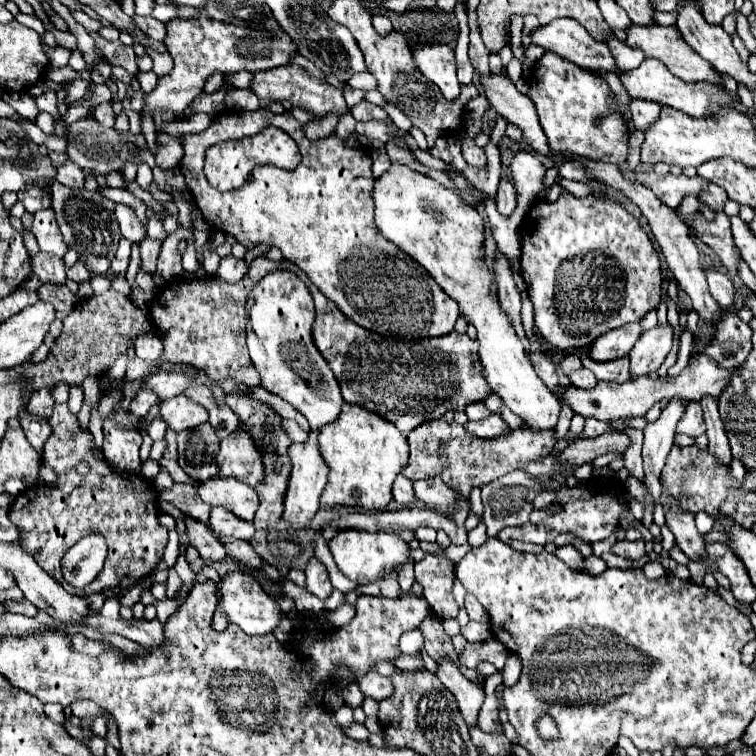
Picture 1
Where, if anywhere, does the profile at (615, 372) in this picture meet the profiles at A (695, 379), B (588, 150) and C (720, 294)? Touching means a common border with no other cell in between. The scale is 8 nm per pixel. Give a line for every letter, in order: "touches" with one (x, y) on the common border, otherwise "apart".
A: touches (613, 381)
B: apart
C: apart

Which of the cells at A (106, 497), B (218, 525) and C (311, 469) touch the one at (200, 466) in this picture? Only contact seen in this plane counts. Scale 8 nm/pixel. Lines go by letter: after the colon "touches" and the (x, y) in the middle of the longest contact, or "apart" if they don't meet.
A: apart
B: apart
C: apart

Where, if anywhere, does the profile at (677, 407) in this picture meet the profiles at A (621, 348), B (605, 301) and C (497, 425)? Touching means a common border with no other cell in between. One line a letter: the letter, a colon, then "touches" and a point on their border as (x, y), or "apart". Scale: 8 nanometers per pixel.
A: apart
B: apart
C: apart

